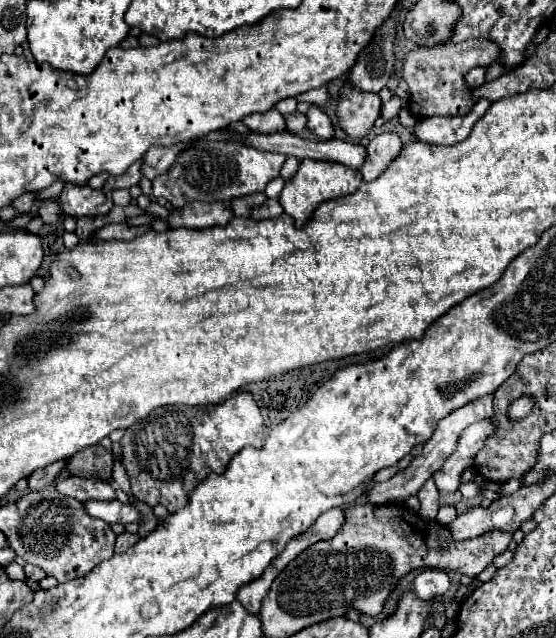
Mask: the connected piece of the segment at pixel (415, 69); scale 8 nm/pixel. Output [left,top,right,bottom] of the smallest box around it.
[402,39,500,117]

